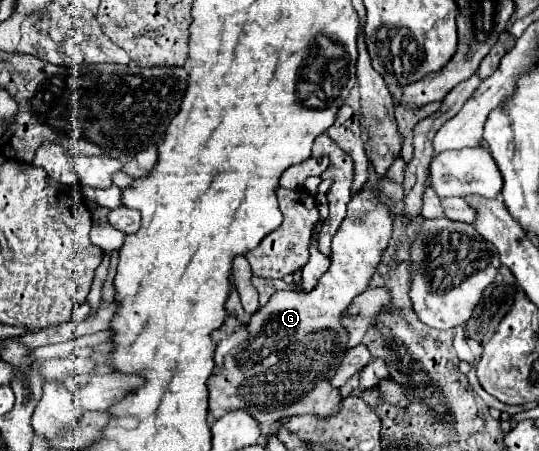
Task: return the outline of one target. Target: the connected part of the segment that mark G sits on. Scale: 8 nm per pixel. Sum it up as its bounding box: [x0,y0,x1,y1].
[209,186,393,430]

